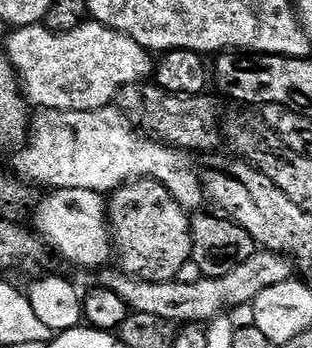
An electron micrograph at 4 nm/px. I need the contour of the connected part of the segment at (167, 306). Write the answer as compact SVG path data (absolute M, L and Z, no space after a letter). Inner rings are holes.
M260 249L249 260L234 266L225 276L202 277L196 283L181 283L178 280L150 282L144 278L124 274L122 269L111 269L107 268L102 271L104 274L101 278L101 285L117 292L117 296L125 300L130 311L161 316L162 320L176 324L206 324L219 314L231 310L232 307L252 303L263 289L293 278L292 259L264 249Z

